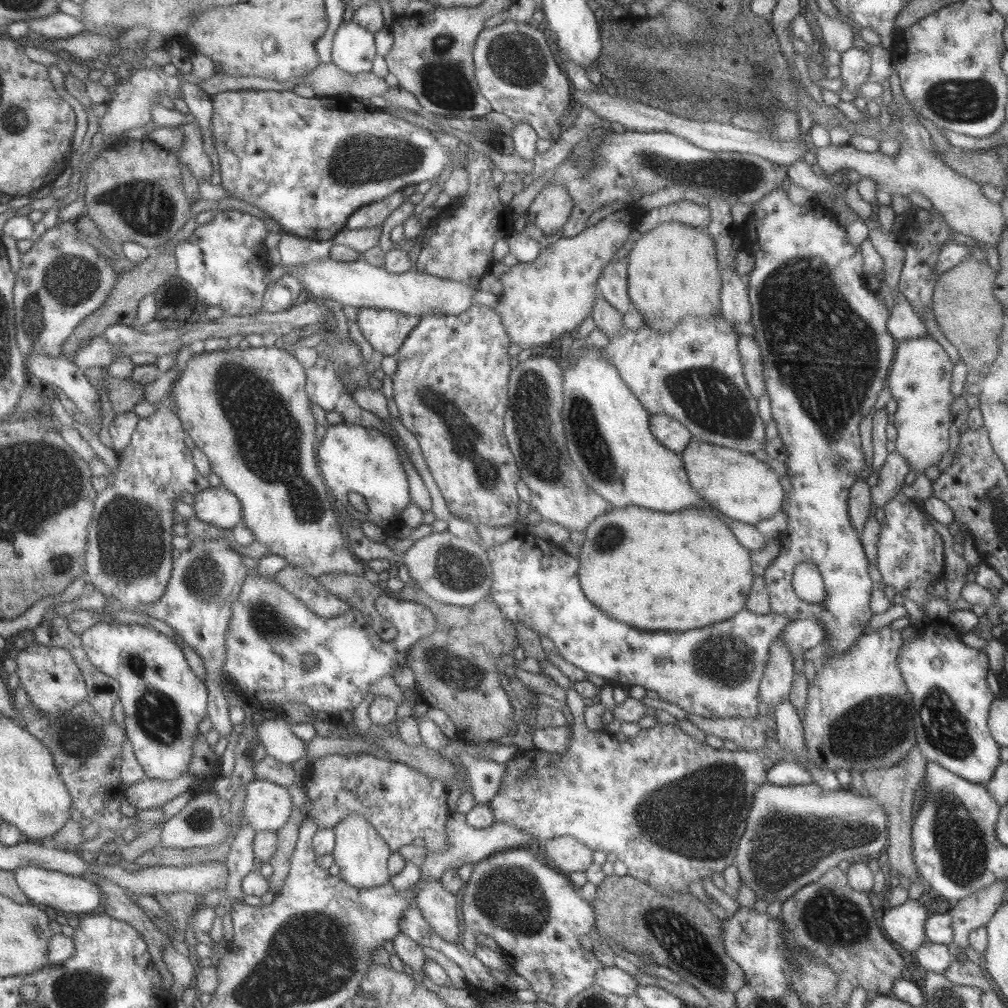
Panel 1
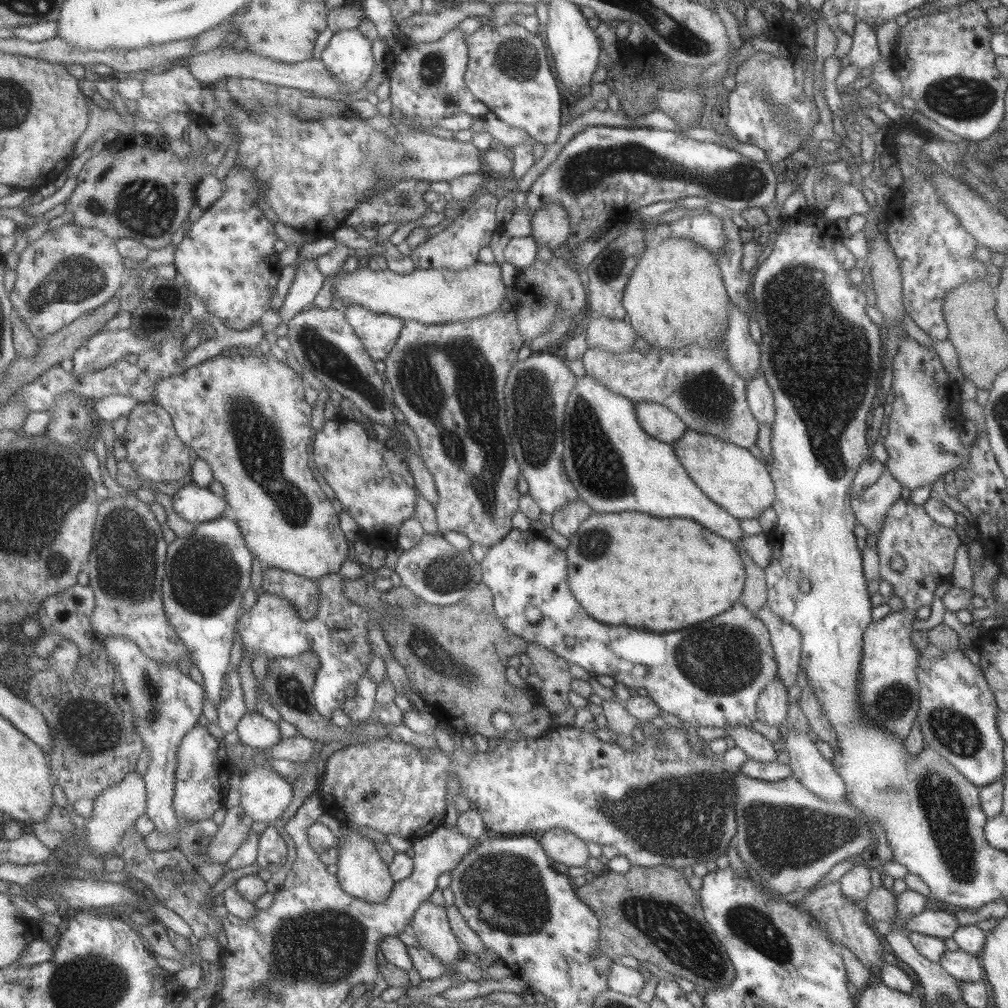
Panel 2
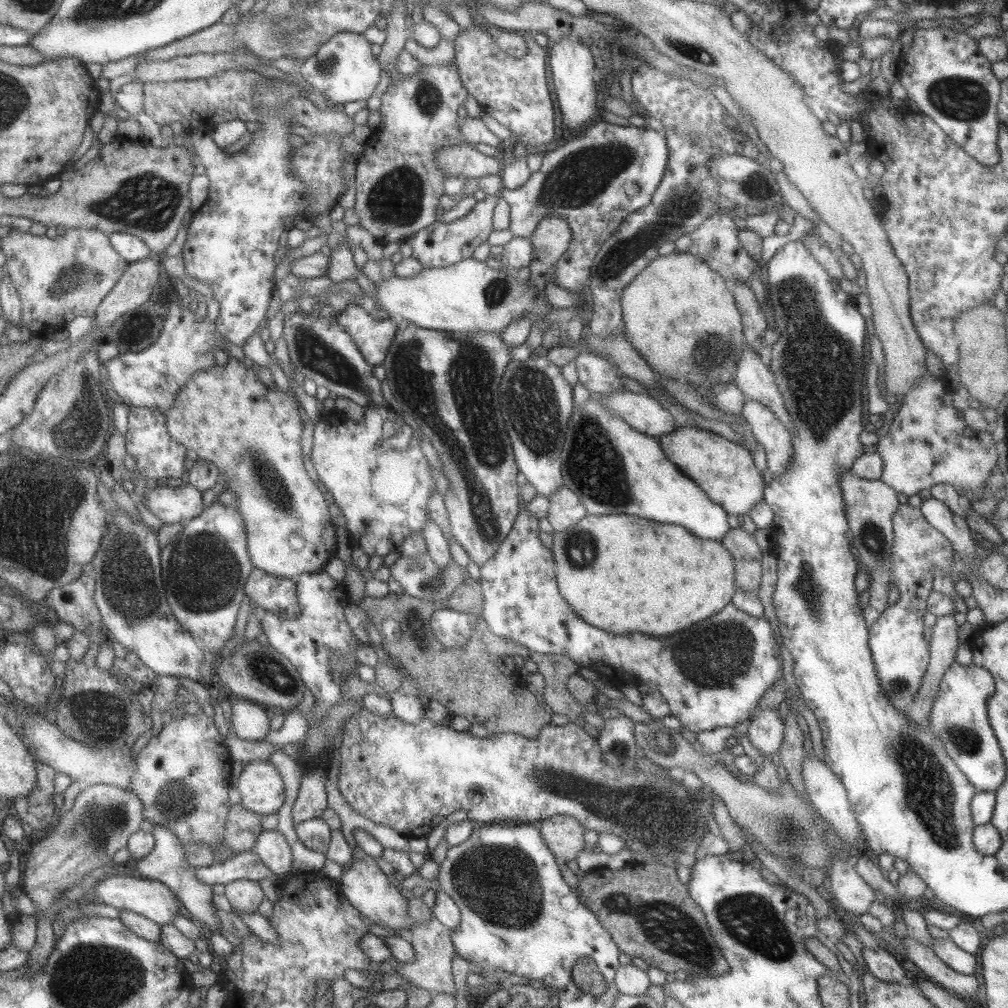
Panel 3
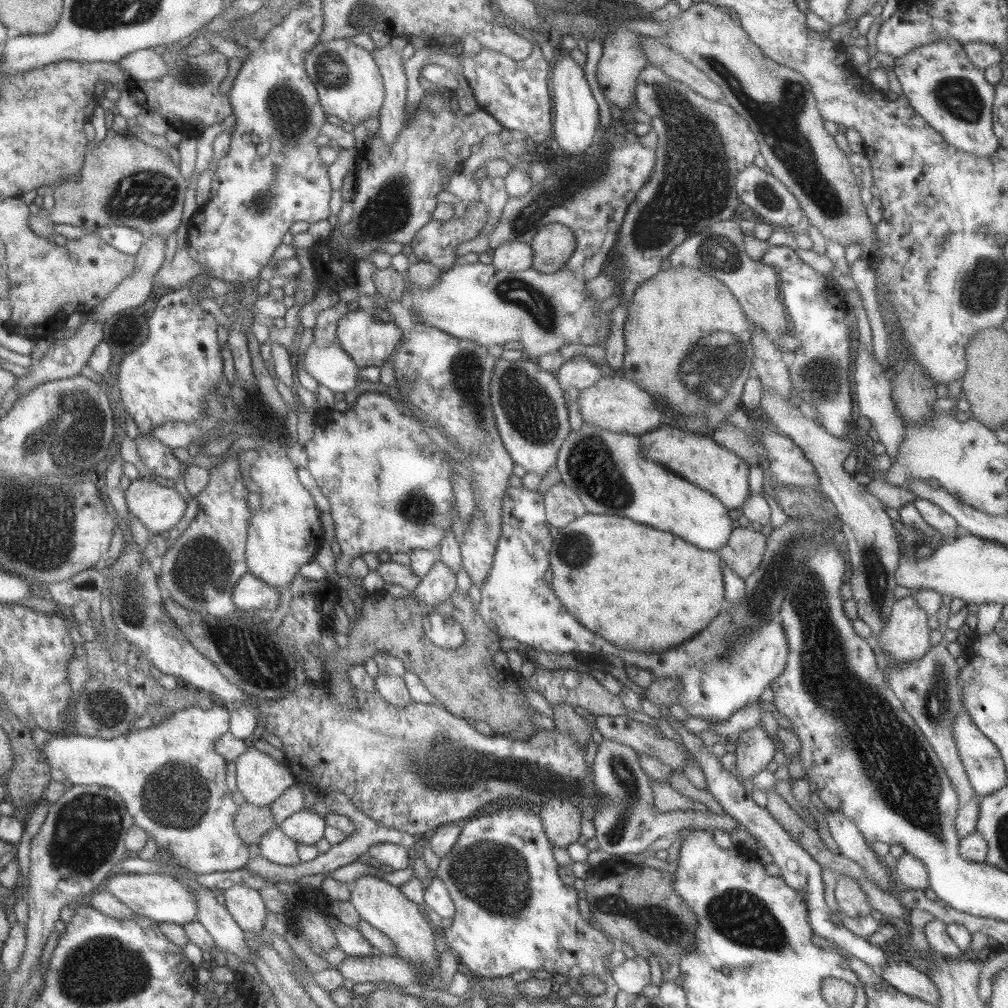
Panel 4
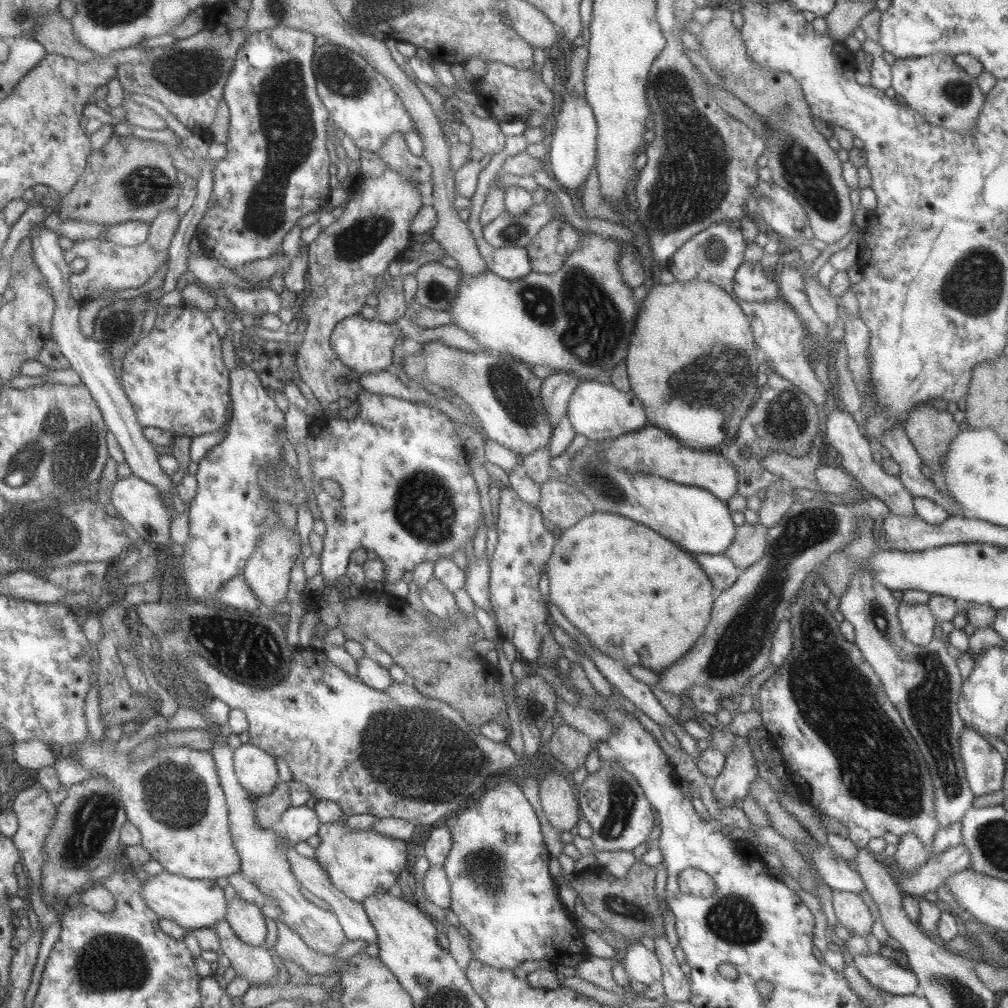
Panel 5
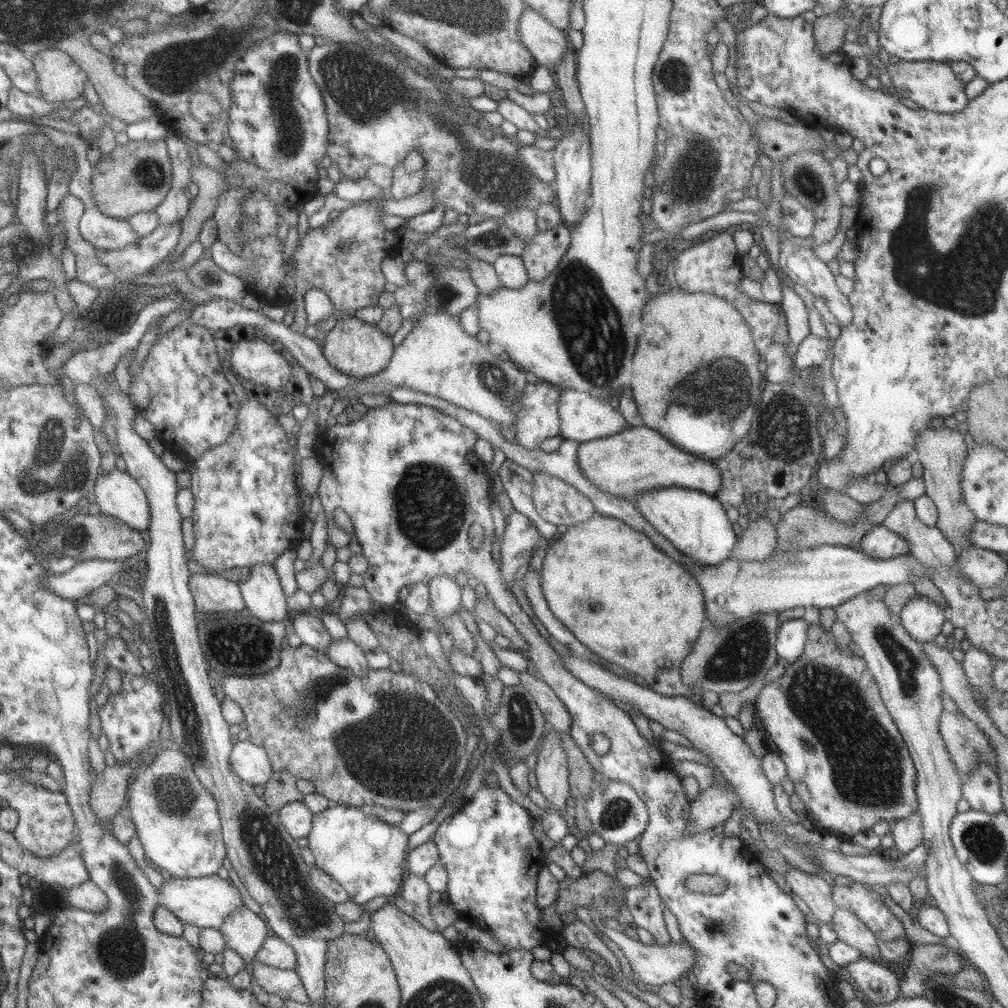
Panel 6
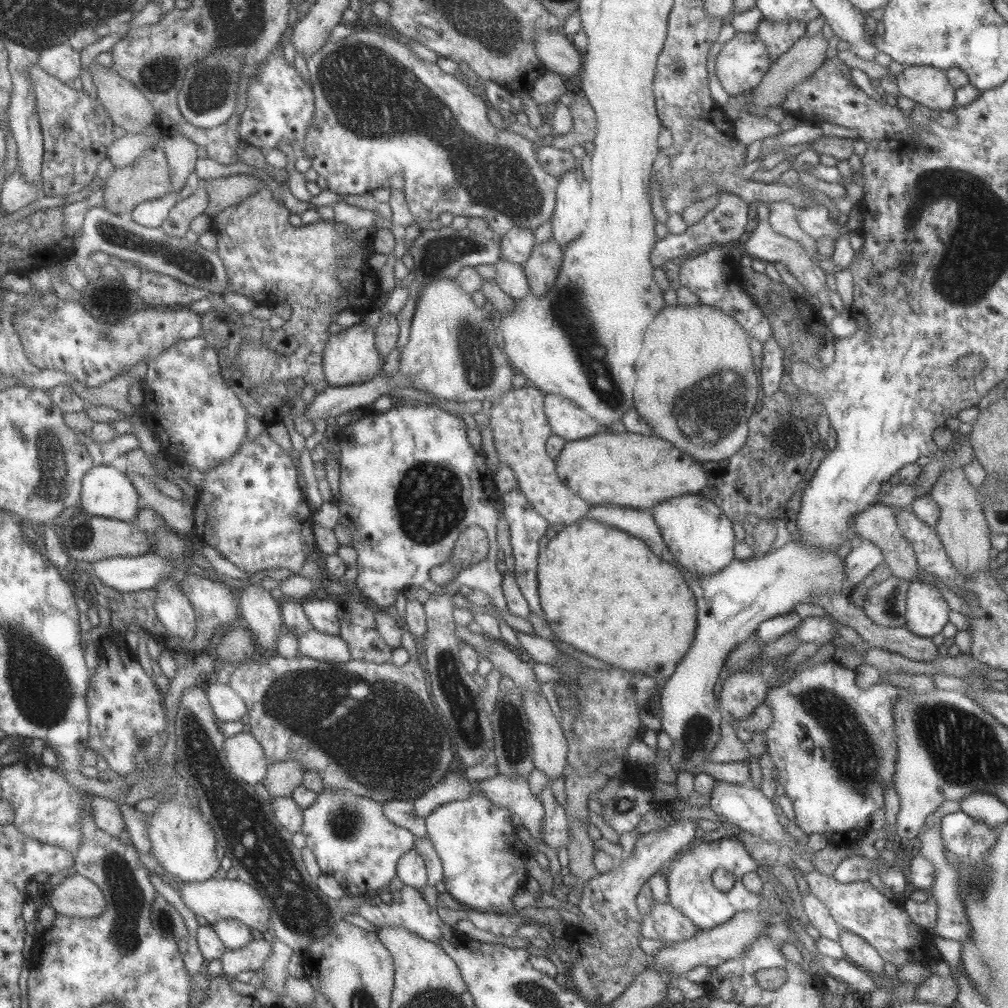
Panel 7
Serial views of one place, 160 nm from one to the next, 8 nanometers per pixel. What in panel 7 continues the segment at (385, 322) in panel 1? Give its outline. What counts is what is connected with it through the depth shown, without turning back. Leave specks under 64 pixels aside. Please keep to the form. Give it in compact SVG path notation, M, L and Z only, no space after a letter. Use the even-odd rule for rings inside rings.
M357 323L328 336L322 356L322 377L328 386L361 384L381 371L384 359L375 348L374 329Z

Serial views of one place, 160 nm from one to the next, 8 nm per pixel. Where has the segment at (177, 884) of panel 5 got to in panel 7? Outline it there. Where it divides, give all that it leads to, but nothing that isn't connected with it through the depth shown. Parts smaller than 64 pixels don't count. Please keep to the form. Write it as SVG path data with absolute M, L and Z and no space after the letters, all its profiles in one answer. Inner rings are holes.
M212 876L204 882L182 882L178 894L195 916L203 916L209 924L219 919L235 919L242 922L250 930L259 930L269 936L270 914L269 909L265 906L264 898L257 893L255 888L241 881L238 878L229 879Z

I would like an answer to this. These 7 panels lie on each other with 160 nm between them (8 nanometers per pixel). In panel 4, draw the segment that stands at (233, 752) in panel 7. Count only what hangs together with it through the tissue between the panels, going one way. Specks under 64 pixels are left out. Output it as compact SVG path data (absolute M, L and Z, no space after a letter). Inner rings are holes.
M249 746L235 758L236 787L247 803L262 807L270 805L296 780L291 771L277 759L261 754Z

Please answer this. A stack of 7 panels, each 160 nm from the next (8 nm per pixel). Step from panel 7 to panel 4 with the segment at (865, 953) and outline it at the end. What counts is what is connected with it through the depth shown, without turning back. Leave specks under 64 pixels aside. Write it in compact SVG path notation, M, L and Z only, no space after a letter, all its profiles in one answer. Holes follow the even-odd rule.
M838 874L836 877L834 898L839 910L850 917L869 915L872 908L867 904L866 895L859 889L858 882L844 874Z

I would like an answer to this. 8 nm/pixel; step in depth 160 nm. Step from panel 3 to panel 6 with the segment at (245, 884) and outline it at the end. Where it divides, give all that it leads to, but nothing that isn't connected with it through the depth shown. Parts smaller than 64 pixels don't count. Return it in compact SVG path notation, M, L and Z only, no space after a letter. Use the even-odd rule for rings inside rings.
M245 907L228 914L218 931L227 948L234 950L245 962L250 962L263 941L269 936L268 926L260 914Z

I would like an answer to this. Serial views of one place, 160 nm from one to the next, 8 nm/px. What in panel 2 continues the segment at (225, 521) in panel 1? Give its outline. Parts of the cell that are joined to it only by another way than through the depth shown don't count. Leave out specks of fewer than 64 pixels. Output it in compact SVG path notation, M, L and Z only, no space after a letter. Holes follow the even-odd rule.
M191 482L180 487L171 497L171 508L187 522L205 522L222 515L226 500L208 488Z

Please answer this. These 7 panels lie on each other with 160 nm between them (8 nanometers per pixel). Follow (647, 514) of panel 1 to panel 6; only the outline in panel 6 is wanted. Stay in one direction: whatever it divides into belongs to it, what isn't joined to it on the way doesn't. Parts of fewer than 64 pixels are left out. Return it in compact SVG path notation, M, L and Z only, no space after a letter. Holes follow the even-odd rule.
M594 514L589 520L582 523L577 523L568 527L559 540L555 540L551 546L546 548L544 559L542 560L542 568L539 574L540 587L544 594L547 607L551 610L553 617L569 630L569 633L589 649L593 655L604 658L608 663L619 665L628 673L639 675L649 685L649 689L663 696L675 696L681 694L686 697L691 694L687 690L688 686L683 685L680 680L681 662L687 657L691 651L693 644L697 641L701 630L705 627L706 611L703 604L703 596L699 585L694 581L694 578L685 570L681 562L674 561L670 556L667 556L658 547L653 546L650 538L641 532L637 532L629 528L627 524L602 514Z

